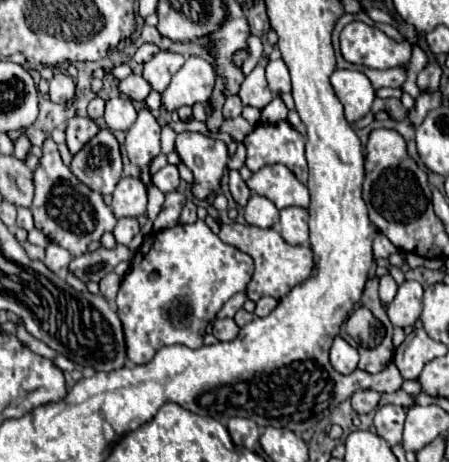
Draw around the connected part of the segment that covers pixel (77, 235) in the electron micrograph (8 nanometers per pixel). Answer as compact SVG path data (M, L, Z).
M52 137L42 143L42 157L34 169L34 203L30 207L34 215L34 225L40 229L52 243L68 249L72 257L78 257L88 251L88 243L102 237L102 233L112 231L116 217L112 209L104 203L102 195L88 189L74 173L62 163L60 153Z

